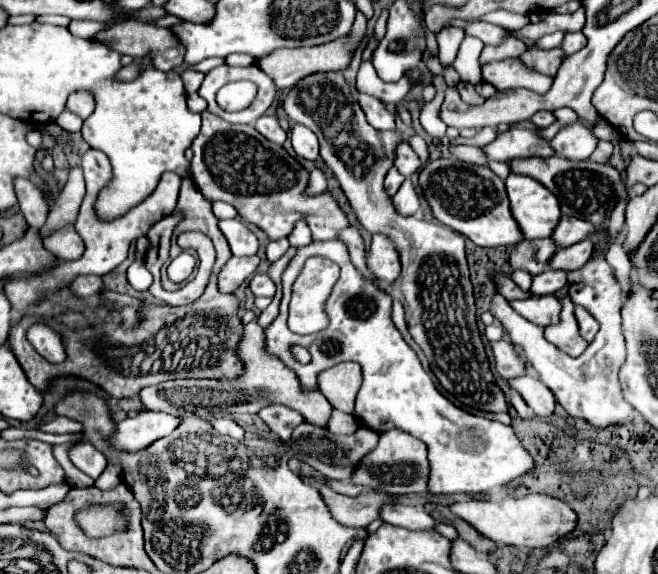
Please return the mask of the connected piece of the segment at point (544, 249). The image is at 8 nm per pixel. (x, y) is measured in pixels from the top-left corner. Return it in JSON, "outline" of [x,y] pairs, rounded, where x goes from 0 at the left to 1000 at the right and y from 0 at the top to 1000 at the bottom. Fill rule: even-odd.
{"outline":[[[837,415],[792,418],[789,425],[780,429],[780,436],[774,443],[774,460],[780,470],[795,467],[807,477],[819,477],[819,474],[825,474],[825,467],[831,463],[831,456],[843,436],[847,432],[840,429]]]}

